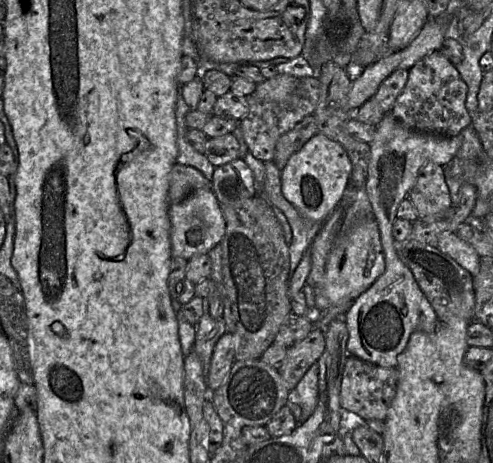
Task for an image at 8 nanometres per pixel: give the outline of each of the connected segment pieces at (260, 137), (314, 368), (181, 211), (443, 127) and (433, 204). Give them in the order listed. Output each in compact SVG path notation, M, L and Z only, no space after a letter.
M303 77L298 80L295 90L281 101L263 101L254 97L253 94L246 95L249 111L240 121L240 127L244 140L250 153L257 159L273 161L276 143L279 138L294 128L304 117L314 113L320 97L320 81L318 77Z
M314 363L310 366L295 390L290 393L290 400L301 407L299 423L304 423L313 414L319 398L318 390L319 366Z
M212 189L195 190L186 199L168 208L169 245L171 257L190 260L193 256L208 253L219 244L225 234L225 218Z
M440 50L425 56L409 69L407 83L391 113L406 128L442 136L455 136L472 125L472 113L465 107L467 85L455 65Z
M434 162L425 164L409 192L409 199L415 206L419 219L434 222L443 218L452 205L444 166Z

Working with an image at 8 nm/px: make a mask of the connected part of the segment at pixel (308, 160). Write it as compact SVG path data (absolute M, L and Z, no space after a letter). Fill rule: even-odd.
M318 132L289 158L281 171L282 192L302 215L314 221L324 221L342 198L351 171L352 163L345 148Z

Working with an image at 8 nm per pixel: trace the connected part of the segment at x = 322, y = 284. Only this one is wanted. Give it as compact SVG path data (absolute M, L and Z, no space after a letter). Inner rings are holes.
M375 216L358 226L340 231L329 252L325 275L314 289L315 306L321 311L343 298L357 299L368 290L385 271L385 253Z

